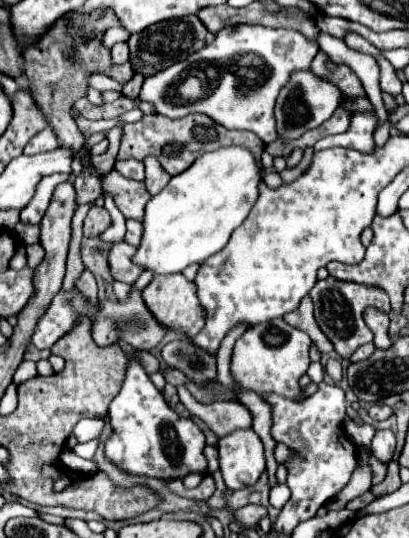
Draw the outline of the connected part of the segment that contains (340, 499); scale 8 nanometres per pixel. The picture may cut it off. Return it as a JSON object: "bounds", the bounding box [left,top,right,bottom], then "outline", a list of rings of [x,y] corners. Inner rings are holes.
{"bounds":[325,452,371,510],"outline":[[[359,452],[361,458],[361,470],[357,470],[357,474],[353,474],[353,478],[349,480],[349,484],[333,498],[325,504],[327,510],[343,510],[347,506],[349,500],[365,494],[371,488],[371,468],[367,466],[367,456],[363,452]]]}

